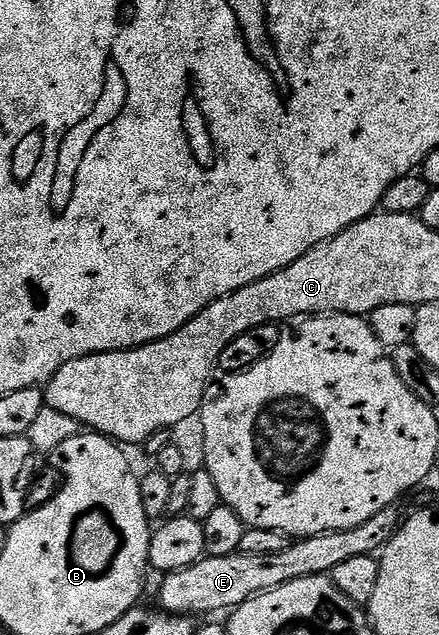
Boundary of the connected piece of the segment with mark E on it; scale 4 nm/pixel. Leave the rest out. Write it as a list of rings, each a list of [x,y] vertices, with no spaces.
[[[392,506],[381,510],[369,522],[365,522],[356,528],[341,530],[340,532],[326,532],[316,536],[304,536],[288,543],[285,550],[280,552],[235,552],[231,556],[209,556],[204,555],[193,566],[189,566],[180,572],[169,572],[162,577],[163,585],[159,588],[158,607],[164,612],[170,612],[177,616],[190,616],[200,618],[206,612],[223,612],[240,608],[246,600],[251,600],[255,596],[265,594],[269,590],[277,590],[277,586],[285,586],[297,578],[309,578],[310,576],[327,576],[341,562],[348,561],[349,558],[361,558],[378,553],[386,545],[387,541],[394,536],[395,531],[401,523],[400,509]]]

